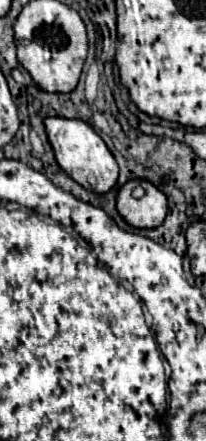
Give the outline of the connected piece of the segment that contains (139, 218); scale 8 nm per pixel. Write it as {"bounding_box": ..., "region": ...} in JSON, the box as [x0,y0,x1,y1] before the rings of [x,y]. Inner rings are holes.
{"bounding_box":[118,180,168,228],"region":[[[128,180],[118,190],[118,212],[134,228],[156,228],[164,222],[168,212],[166,196],[148,180]],[[142,186],[146,194],[136,200],[132,198],[132,188]]]}

